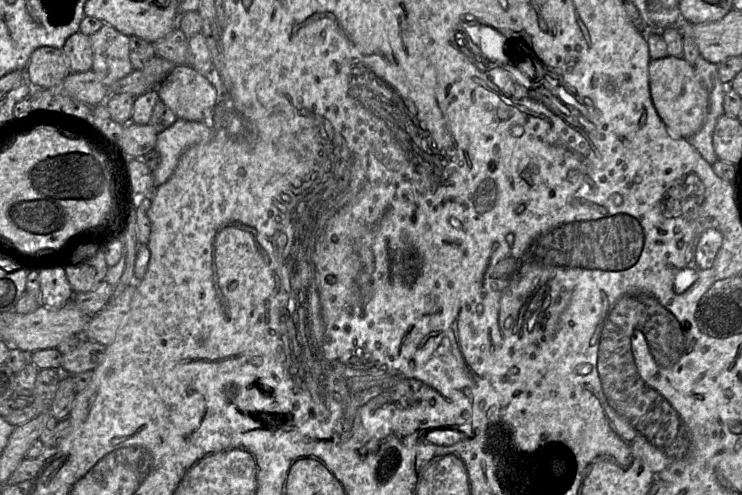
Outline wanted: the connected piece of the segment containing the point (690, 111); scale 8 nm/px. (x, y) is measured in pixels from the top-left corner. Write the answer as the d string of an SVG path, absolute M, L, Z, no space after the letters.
M668 55L651 60L648 68L653 105L673 139L690 139L703 126L709 108L708 92L698 77L694 65L683 57Z

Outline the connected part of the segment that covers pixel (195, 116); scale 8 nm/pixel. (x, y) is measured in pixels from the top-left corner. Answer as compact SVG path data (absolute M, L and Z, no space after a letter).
M177 64L156 88L159 98L177 118L204 121L217 102L210 77L189 64Z

